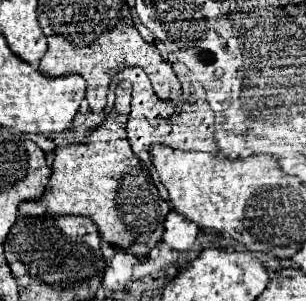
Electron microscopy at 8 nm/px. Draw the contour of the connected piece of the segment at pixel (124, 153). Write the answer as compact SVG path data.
M130 81L116 85L116 103L108 117L92 131L86 143L62 143L54 151L52 177L38 201L22 201L22 215L84 215L92 217L100 229L100 237L138 259L148 257L148 251L162 241L164 217L170 203L164 201L142 161L130 149L126 137L126 121L130 113Z

